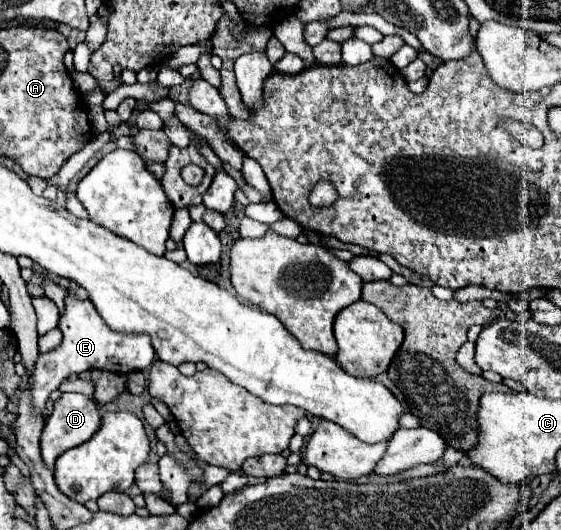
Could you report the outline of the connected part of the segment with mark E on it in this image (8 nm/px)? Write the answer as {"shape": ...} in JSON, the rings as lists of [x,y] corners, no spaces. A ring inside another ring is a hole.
{"shape":[[[71,289],[67,291],[67,297],[65,297],[65,311],[59,319],[59,329],[63,333],[61,345],[45,355],[39,355],[39,361],[35,367],[35,375],[33,375],[35,385],[31,393],[33,393],[33,405],[39,409],[45,409],[45,401],[49,399],[51,391],[59,389],[59,383],[67,379],[71,373],[105,369],[105,371],[119,371],[127,375],[131,371],[147,369],[151,361],[155,359],[151,337],[147,333],[113,331],[109,325],[105,325],[105,321],[101,319],[93,303],[89,299],[81,301]]]}

